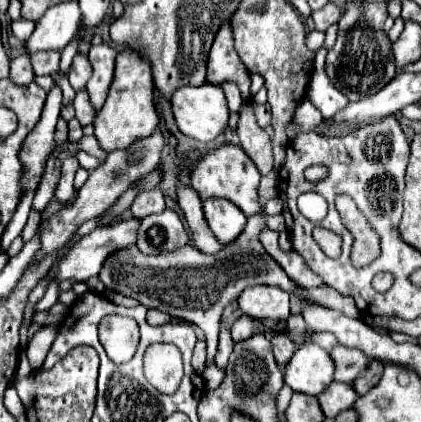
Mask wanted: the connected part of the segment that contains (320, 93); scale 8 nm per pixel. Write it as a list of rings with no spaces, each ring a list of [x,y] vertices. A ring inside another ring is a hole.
[[[320,48],[316,52],[310,88],[308,88],[306,98],[320,110],[322,116],[334,116],[338,110],[342,110],[344,106],[348,106],[348,98],[342,96],[334,88],[334,84],[330,82],[325,72],[327,52],[326,48]]]

